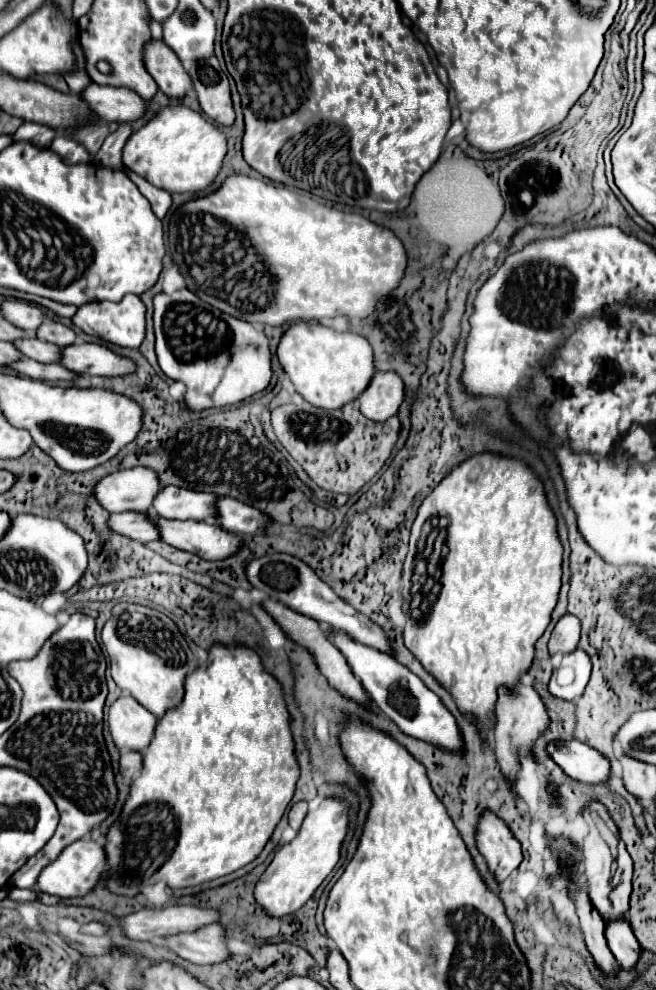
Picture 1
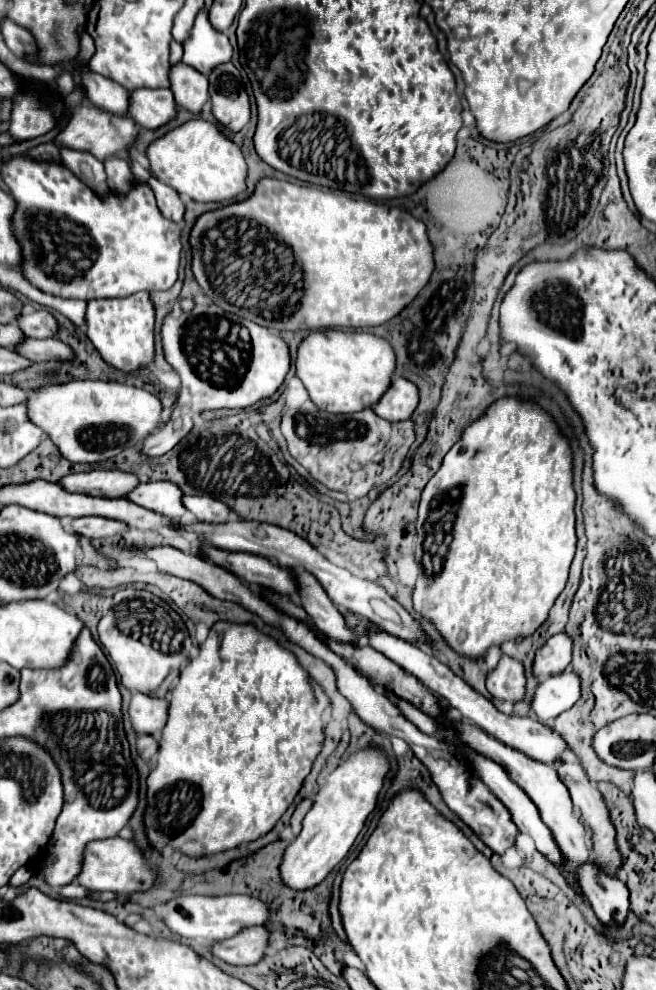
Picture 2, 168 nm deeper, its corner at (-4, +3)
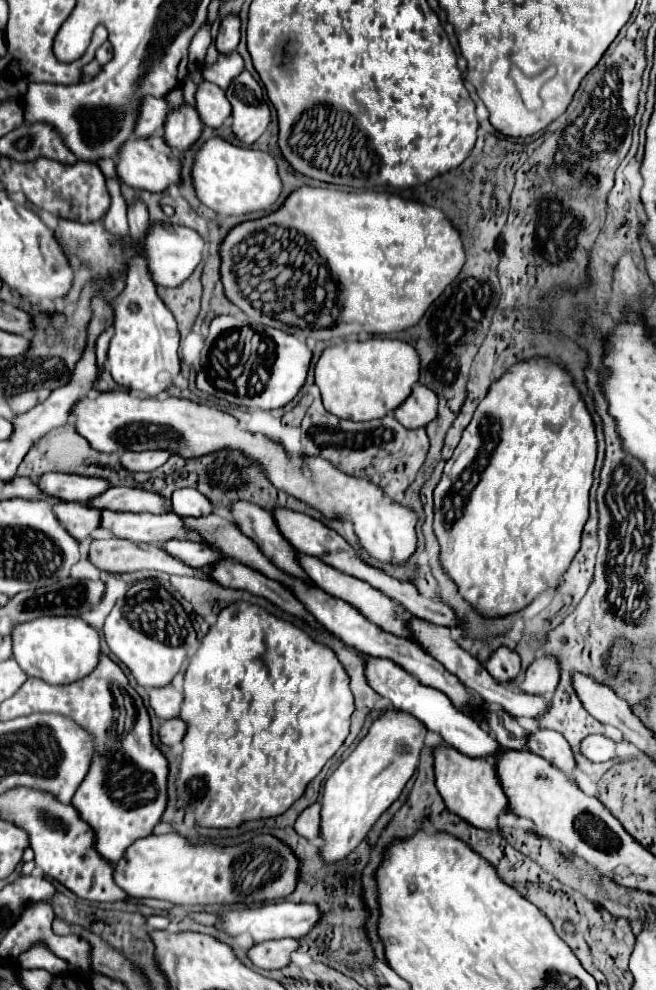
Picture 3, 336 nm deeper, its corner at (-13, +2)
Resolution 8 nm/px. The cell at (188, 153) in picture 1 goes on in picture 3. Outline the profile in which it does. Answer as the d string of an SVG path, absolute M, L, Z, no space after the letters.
M213 136L199 146L193 158L191 178L197 198L223 216L249 216L267 210L281 194L277 164L267 152L239 148L219 136Z

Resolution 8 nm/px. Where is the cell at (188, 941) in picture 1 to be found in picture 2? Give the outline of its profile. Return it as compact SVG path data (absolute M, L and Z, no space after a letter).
M248 927L238 935L212 947L212 953L230 965L256 965L264 957L264 947L268 943L266 927Z

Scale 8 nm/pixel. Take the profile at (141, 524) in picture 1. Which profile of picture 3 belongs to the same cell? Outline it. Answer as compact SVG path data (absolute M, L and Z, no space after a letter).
M63 502L61 506L55 506L53 512L77 540L87 540L91 532L101 526L101 510L91 510L81 502Z

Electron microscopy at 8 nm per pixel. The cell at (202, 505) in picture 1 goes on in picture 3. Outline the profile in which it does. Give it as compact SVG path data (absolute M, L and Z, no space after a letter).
M113 486L105 494L89 500L89 506L99 510L115 510L115 512L151 512L151 514L165 514L171 512L171 500L163 494L153 490L141 488L121 488Z

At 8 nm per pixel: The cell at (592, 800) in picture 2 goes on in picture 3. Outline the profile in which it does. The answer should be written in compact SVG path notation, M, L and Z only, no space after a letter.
M553 730L533 732L533 738L529 738L529 752L539 754L541 758L549 760L565 776L575 780L577 762L575 762L575 756L573 756L569 742L561 734L553 732Z

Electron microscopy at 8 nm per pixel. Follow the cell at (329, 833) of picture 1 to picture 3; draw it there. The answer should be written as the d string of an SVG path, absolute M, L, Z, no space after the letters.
M385 712L369 734L357 744L347 760L329 776L323 786L321 808L321 858L325 864L337 864L345 860L367 836L375 820L399 798L407 780L413 776L419 764L419 752L423 748L427 728L407 712Z

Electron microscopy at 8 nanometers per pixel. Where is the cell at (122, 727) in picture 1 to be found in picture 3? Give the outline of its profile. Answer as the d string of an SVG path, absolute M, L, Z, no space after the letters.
M171 684L165 688L153 688L149 692L149 698L151 698L149 704L151 704L159 722L165 722L165 720L179 716L183 694L179 690L175 690Z

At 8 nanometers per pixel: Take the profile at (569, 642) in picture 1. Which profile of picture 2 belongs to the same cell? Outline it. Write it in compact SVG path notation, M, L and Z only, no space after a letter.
M558 633L558 635L550 637L536 651L532 673L534 673L534 677L562 673L570 665L570 659L572 659L572 639L566 633Z

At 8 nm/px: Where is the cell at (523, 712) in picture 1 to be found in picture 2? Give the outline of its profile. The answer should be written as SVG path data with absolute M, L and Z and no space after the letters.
M502 655L496 669L486 675L486 689L490 695L506 701L524 699L524 667L518 659Z

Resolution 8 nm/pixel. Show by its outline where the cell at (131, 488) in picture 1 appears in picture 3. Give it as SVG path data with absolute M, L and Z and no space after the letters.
M43 474L37 484L47 492L65 502L89 502L101 496L111 484L105 478L77 476L77 474Z

